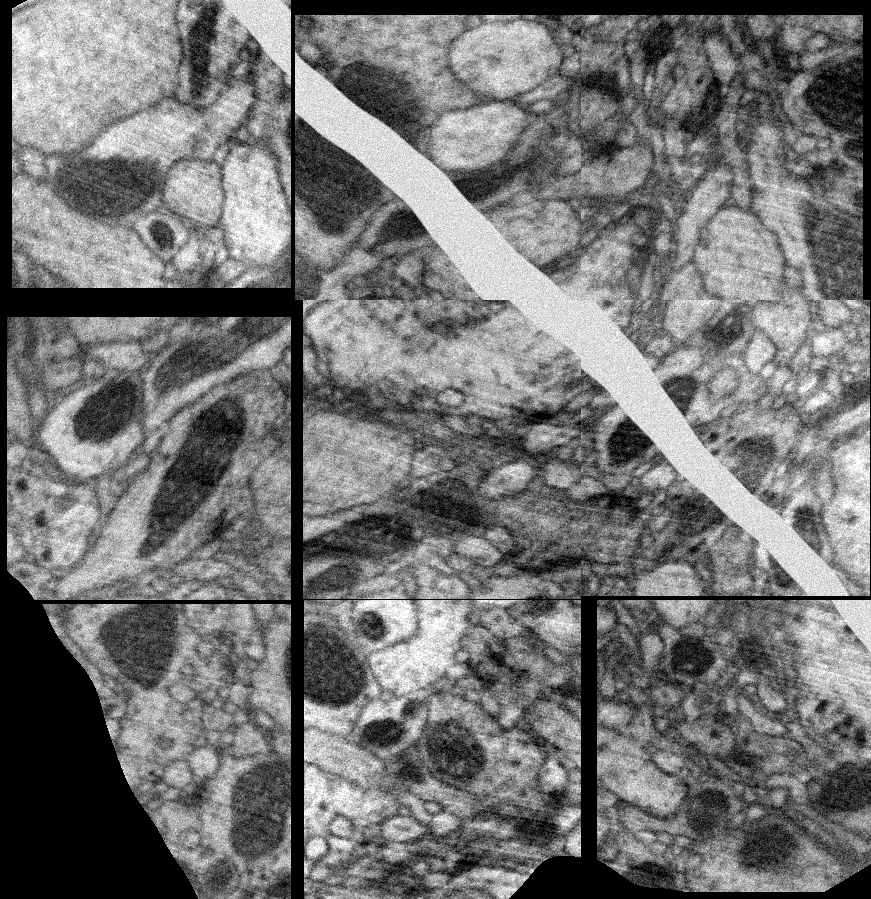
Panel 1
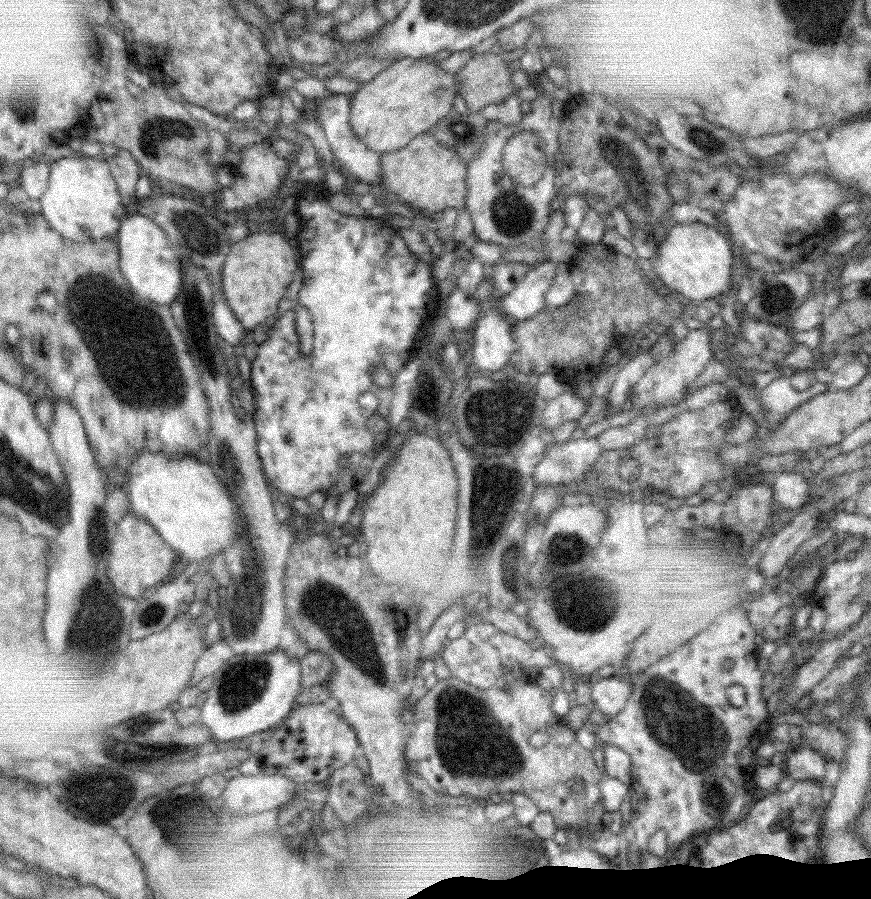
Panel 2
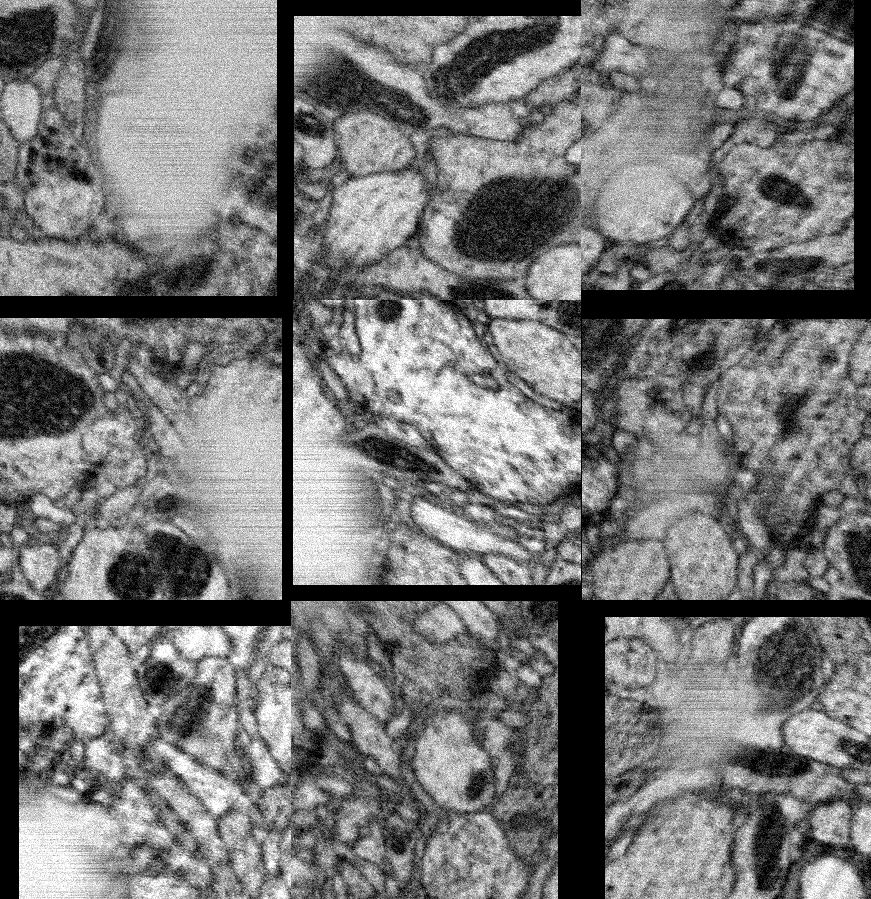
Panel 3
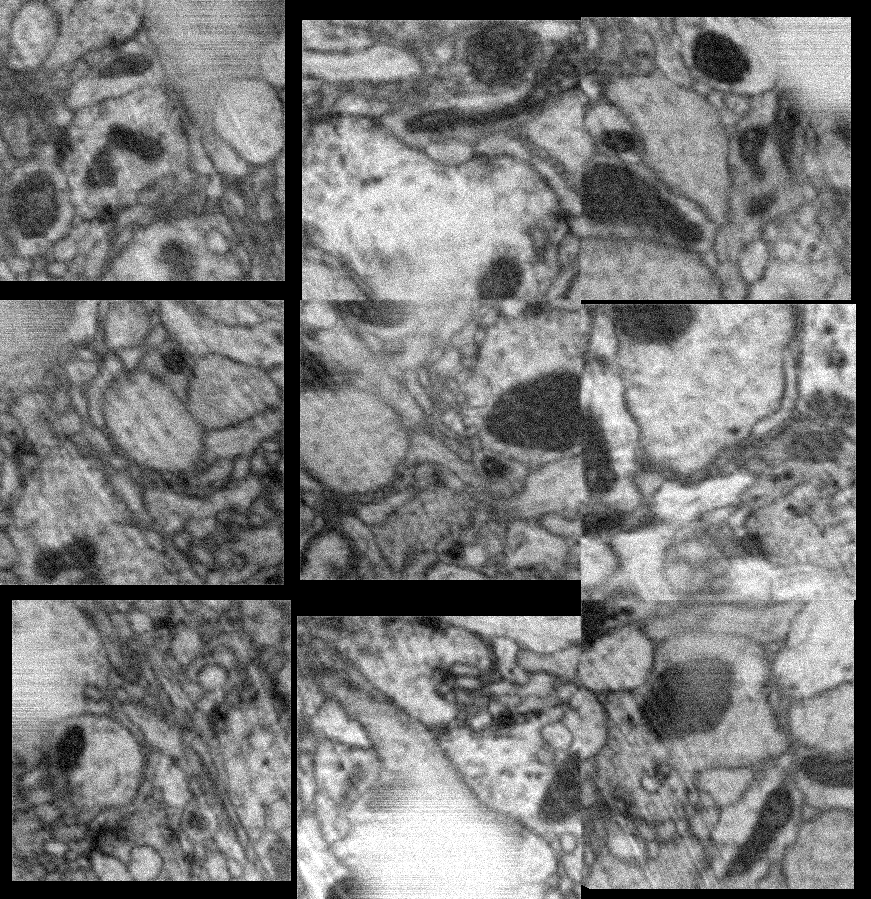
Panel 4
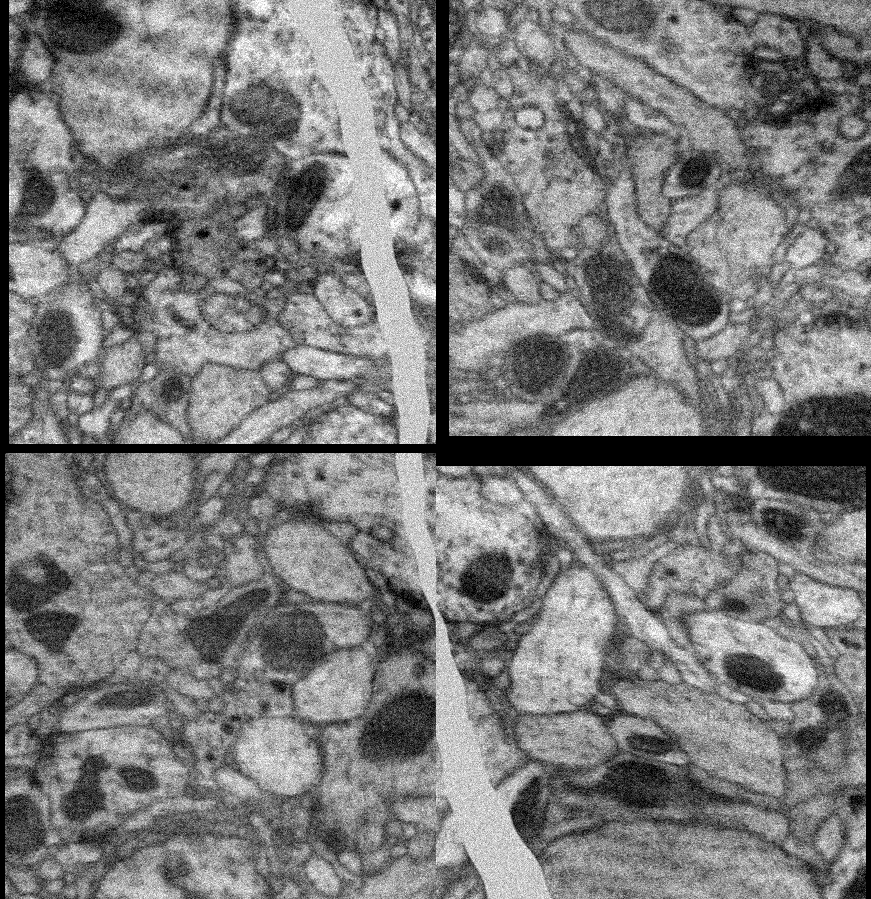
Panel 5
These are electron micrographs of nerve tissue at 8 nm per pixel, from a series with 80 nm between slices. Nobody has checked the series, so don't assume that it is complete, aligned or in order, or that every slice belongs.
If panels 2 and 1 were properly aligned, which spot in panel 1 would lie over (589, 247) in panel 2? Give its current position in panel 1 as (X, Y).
(628, 498)

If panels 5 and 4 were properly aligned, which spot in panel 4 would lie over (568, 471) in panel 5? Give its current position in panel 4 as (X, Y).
(578, 138)

